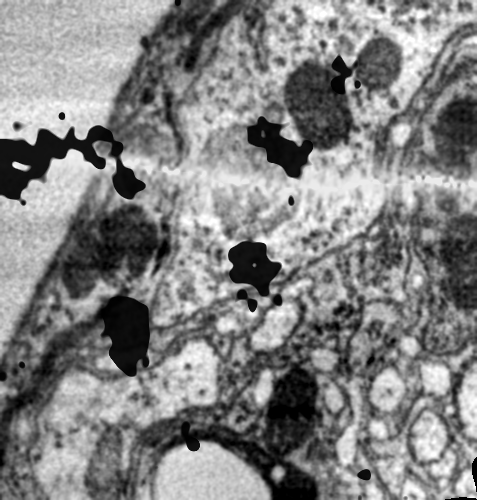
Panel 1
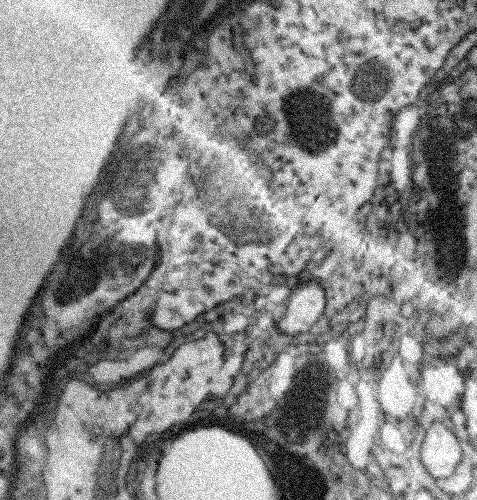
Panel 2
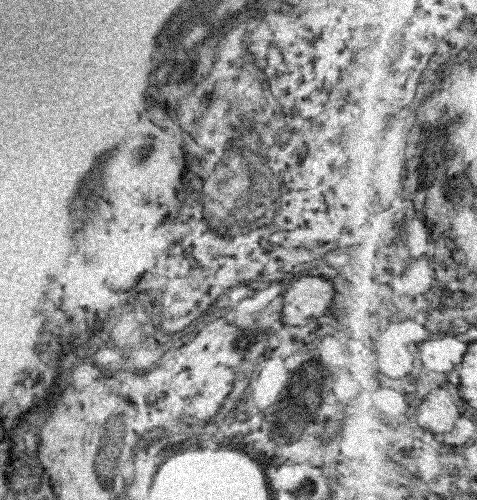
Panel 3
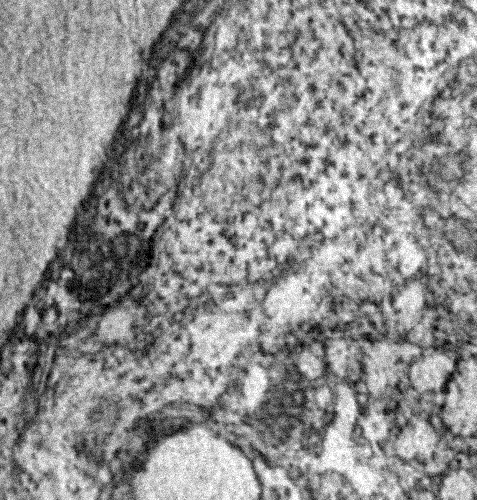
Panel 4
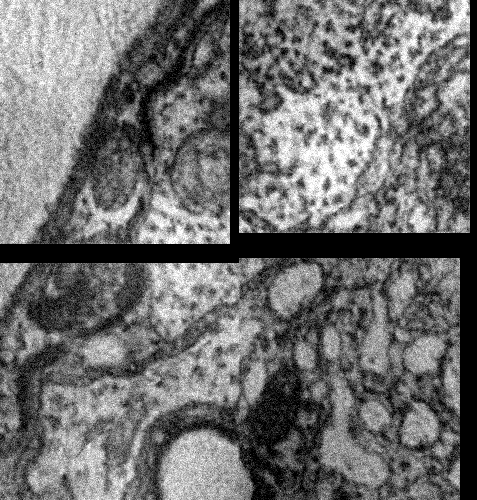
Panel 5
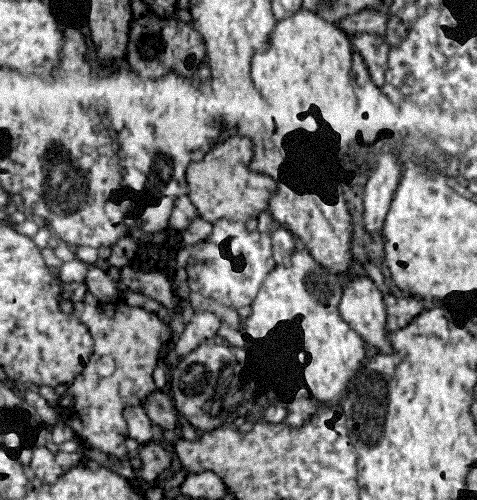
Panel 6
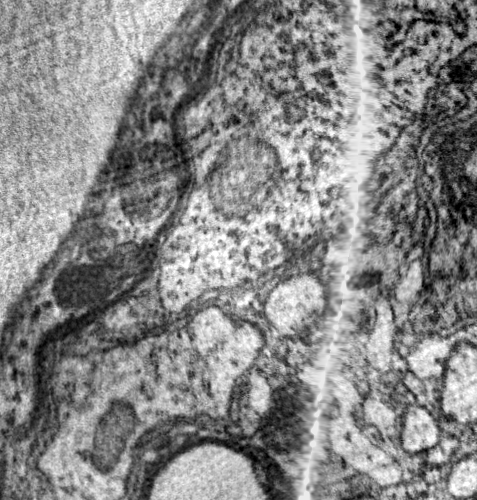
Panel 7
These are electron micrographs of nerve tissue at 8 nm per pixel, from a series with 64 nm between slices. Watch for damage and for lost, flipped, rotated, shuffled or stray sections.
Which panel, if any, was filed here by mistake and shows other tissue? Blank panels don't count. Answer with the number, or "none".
6

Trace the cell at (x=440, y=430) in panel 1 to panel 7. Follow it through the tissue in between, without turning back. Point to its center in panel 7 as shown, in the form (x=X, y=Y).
(x=421, y=430)

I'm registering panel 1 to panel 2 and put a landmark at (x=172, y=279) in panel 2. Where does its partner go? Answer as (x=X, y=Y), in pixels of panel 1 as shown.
(x=172, y=273)

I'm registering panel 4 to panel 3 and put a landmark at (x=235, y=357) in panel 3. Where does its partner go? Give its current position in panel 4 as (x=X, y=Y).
(x=223, y=352)

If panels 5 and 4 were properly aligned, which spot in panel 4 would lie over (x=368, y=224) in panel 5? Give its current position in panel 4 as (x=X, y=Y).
(x=357, y=255)

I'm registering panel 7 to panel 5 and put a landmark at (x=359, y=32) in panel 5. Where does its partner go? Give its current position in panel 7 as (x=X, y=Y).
(x=374, y=35)

